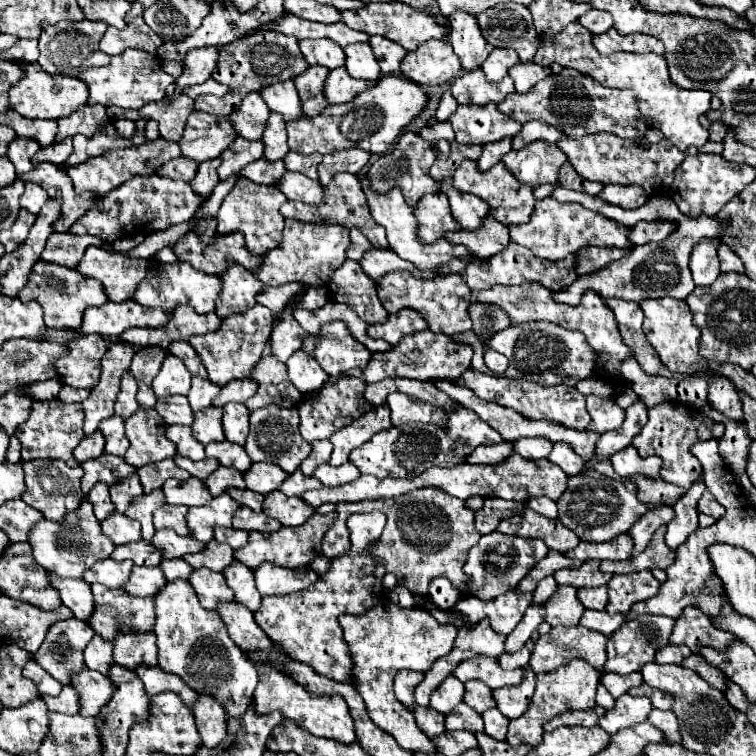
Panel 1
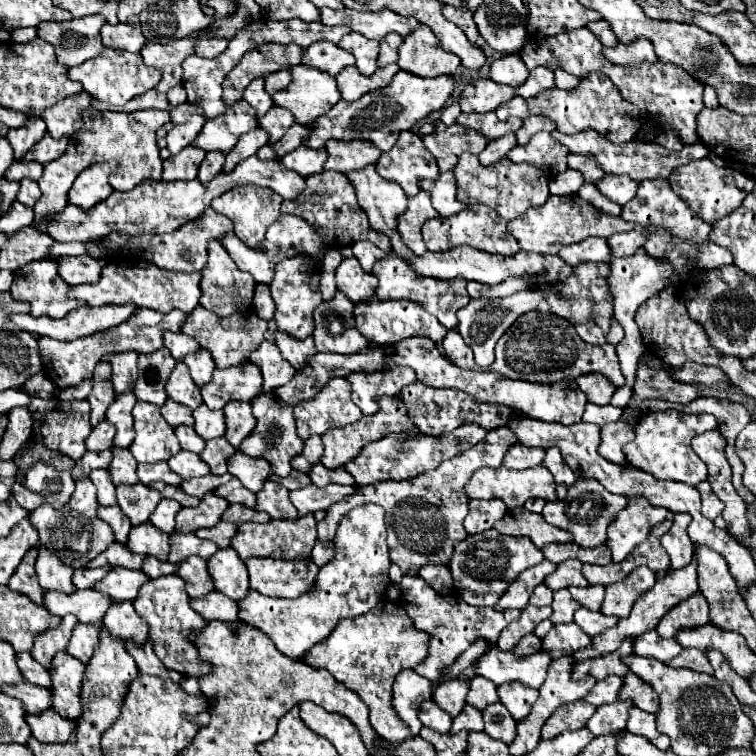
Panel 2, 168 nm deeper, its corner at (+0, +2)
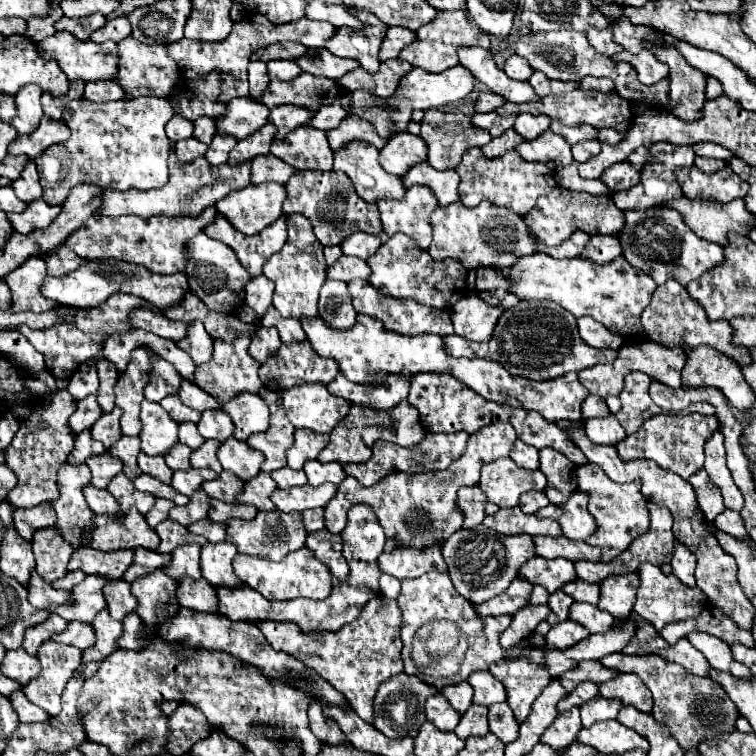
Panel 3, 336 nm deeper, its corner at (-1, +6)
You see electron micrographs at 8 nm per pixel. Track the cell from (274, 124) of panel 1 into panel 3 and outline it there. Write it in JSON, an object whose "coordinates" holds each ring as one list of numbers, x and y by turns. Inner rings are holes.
{"coordinates":[[281,105,281,107,273,107,269,121,277,127,277,137,285,137,287,133,291,133,293,129,305,125,311,119,311,113,303,107,293,107,293,105]]}

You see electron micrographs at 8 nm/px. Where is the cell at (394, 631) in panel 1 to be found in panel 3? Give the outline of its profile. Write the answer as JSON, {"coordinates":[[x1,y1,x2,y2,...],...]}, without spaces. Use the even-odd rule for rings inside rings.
{"coordinates":[[383,595,373,597,361,609,361,615,353,623,347,623,337,631,305,635,301,629,297,629,295,623,267,621,257,625,277,651,285,651,297,657,317,675,327,679,337,691,341,691,351,703,353,711,367,723,373,723,373,695,377,693,377,687,385,679,403,671,403,661,401,661,403,641,399,637,401,611,395,599]]}

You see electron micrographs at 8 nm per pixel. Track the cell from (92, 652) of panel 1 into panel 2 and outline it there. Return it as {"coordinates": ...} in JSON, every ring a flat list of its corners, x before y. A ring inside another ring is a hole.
{"coordinates":[[78,623,72,631,66,653,74,655,76,659,80,659,86,665,88,659,92,657,94,647,98,645,98,637,100,637,100,627,96,627,96,623,88,623,88,625]]}

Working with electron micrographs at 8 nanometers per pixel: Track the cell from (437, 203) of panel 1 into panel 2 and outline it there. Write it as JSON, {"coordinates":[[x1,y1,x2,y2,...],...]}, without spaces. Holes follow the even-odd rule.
{"coordinates":[[420,191,414,197,408,197,408,209,402,215,398,215,398,233,404,239,404,243,412,249,414,255,424,255,426,251,420,229,424,221,430,217,438,217,438,215,426,191]]}

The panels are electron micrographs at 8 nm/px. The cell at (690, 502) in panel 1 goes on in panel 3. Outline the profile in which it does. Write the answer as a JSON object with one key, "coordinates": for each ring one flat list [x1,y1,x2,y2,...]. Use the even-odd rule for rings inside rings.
{"coordinates":[[675,541,675,553,673,553,673,559,671,559,671,567,673,567,673,575,679,577,685,585,693,587,695,585,695,559,693,559,693,553,683,547,683,543]]}

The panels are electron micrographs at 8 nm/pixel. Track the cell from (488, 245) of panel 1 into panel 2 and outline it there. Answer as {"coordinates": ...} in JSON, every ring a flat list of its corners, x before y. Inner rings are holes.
{"coordinates":[[466,207,464,211,450,217,428,219,422,227,422,235,426,247,434,253,444,253,460,245,470,245,478,251,498,253,498,255,516,255,520,251,520,245,514,239,514,235,508,231,506,221,500,219,500,215,496,215,496,211,492,211,490,207]]}

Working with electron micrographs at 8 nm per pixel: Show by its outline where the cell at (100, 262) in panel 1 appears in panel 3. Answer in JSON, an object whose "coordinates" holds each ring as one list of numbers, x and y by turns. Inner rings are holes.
{"coordinates":[[61,245,53,255,45,257,45,261,47,261,47,273,53,275,53,277,69,275,69,273,77,271,77,267,87,263,79,255,73,255,73,251,69,247,65,247,65,245]]}

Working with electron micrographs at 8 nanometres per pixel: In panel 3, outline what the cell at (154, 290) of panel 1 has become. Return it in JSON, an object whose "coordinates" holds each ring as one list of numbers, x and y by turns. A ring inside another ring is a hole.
{"coordinates":[[115,259,89,261,87,265,73,271,71,275,45,279,45,283,41,287,41,293,47,299,61,303,61,305,85,307,85,309,99,307,101,303,105,303,105,299,109,299,115,293,131,293,131,295,147,299,149,303,153,303,159,309,165,309,165,307,175,307,177,303,181,303,181,299,185,299,185,291,189,291,189,281,187,281,185,273,157,275,141,265,131,265,131,263,115,261]]}

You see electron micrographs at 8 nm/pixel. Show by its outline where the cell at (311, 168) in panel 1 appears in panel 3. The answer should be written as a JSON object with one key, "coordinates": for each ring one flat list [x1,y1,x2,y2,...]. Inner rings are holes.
{"coordinates":[[297,127,285,139,273,139,271,153,295,169,333,169,333,151,325,139,325,131,313,127]]}

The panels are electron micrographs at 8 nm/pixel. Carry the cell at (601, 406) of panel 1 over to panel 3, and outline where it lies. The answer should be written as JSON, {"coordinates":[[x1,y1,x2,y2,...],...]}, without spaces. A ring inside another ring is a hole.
{"coordinates":[[589,395,589,397,581,403,581,413,583,413,583,419,611,415,605,399,597,399,597,395]]}

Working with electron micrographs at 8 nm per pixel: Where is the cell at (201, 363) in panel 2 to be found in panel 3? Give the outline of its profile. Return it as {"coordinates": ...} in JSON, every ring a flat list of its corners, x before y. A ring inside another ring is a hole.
{"coordinates":[[193,321,193,323,189,323,187,337,183,341,179,341,177,347,187,351,193,357,195,365,201,365,205,361,205,357,211,357,213,339,209,337,209,333,205,333,205,327,201,321]]}

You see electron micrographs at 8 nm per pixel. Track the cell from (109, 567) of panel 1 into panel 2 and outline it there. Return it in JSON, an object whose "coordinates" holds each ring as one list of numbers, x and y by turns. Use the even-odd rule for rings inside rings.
{"coordinates":[[98,567,98,569,76,569,72,575,72,585,76,589,90,589,92,583,104,579,104,575,110,571,110,567]]}

